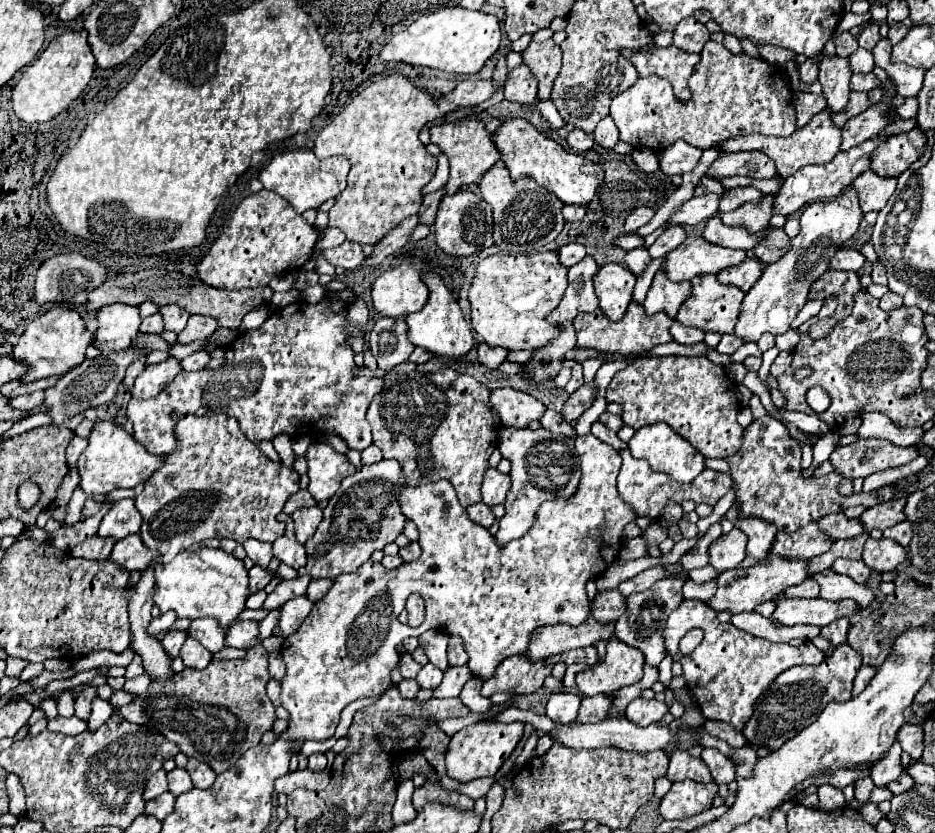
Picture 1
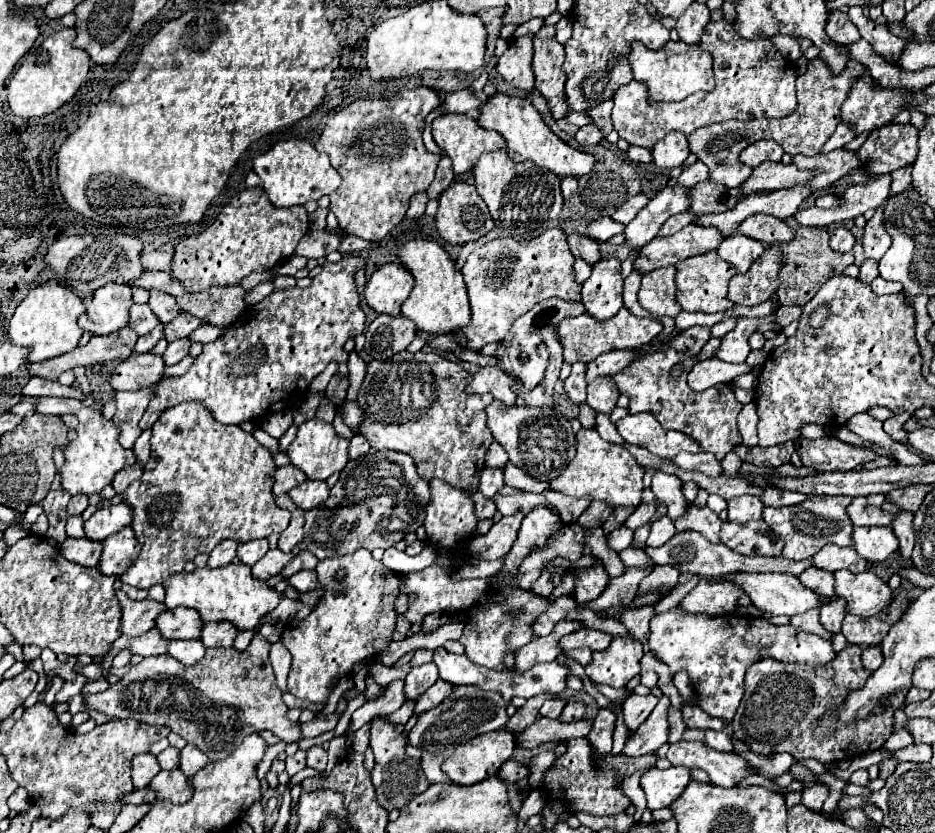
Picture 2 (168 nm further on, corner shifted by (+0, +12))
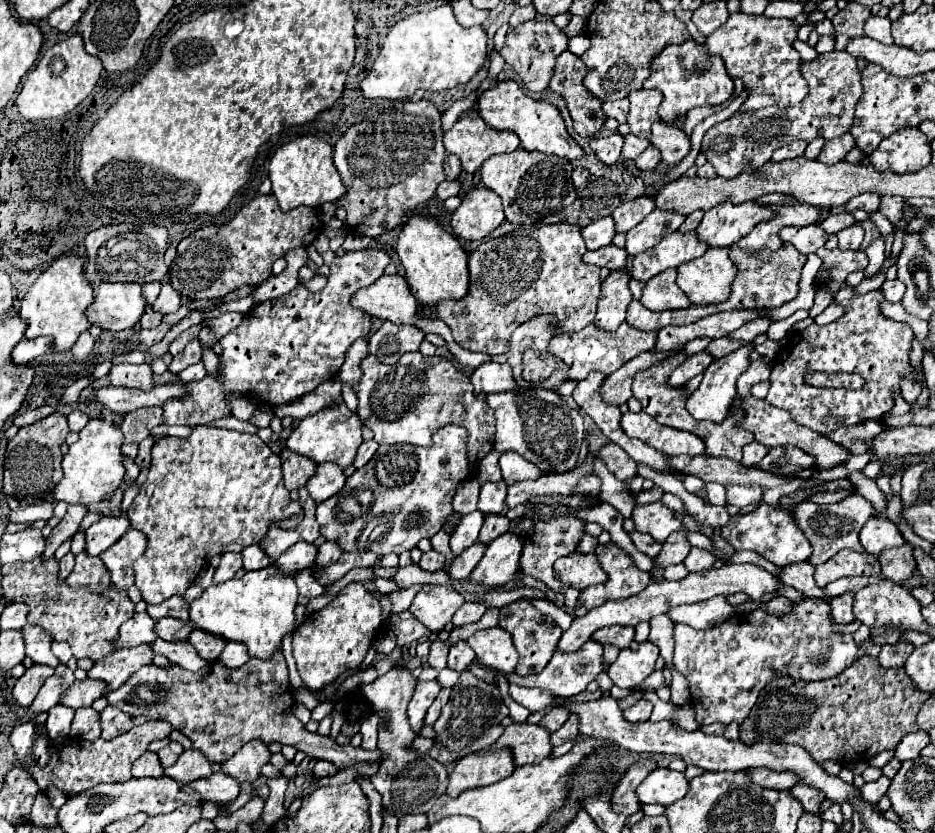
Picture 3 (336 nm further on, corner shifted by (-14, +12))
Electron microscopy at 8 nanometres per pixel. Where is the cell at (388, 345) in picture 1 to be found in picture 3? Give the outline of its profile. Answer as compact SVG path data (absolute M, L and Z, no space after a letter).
M383 321L379 331L369 337L369 353L381 363L395 363L407 351L419 351L425 333L415 325L395 325Z

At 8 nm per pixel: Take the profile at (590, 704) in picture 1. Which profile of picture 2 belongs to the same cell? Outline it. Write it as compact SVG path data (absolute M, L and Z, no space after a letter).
M569 701L561 713L561 723L569 723L569 721L579 721L583 719L583 713L585 713L585 705L579 703L579 701Z

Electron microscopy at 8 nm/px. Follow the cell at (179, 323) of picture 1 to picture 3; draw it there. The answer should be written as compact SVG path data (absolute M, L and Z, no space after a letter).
M165 283L159 297L153 303L153 309L165 315L165 313L177 313L179 307L181 307L181 295L175 289L171 289L169 283Z

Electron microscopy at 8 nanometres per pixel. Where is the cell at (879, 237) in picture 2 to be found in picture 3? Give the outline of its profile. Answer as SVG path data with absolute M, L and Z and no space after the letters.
M887 195L887 197L883 197L879 211L881 211L891 223L897 223L897 221L901 221L901 217L903 217L903 199L901 199L901 197L889 197L889 195Z

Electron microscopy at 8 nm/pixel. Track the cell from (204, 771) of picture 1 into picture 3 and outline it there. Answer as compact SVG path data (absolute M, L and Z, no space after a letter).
M199 749L183 751L179 761L171 769L165 769L167 777L177 779L181 783L203 779L203 777L209 777L211 773L213 773L213 763L203 755L203 751L199 753Z

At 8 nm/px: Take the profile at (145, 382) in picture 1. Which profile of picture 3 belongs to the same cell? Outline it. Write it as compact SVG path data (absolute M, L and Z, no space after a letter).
M119 363L113 365L109 371L111 385L123 385L123 387L135 387L143 391L151 391L155 387L153 383L153 369L147 363L131 365L131 363Z

